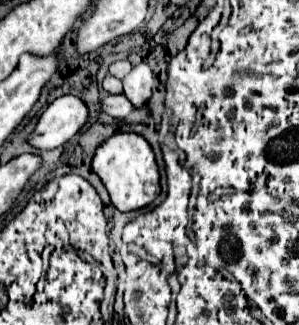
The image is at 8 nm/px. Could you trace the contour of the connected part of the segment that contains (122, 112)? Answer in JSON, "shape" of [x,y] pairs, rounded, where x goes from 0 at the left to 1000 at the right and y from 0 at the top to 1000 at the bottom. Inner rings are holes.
{"shape":[[[395,289],[395,295],[355,295],[355,302],[341,308],[341,320],[348,320],[348,338],[355,338],[368,357],[395,363],[395,369],[415,369],[415,363],[448,338],[441,314],[435,314],[415,289]]]}

